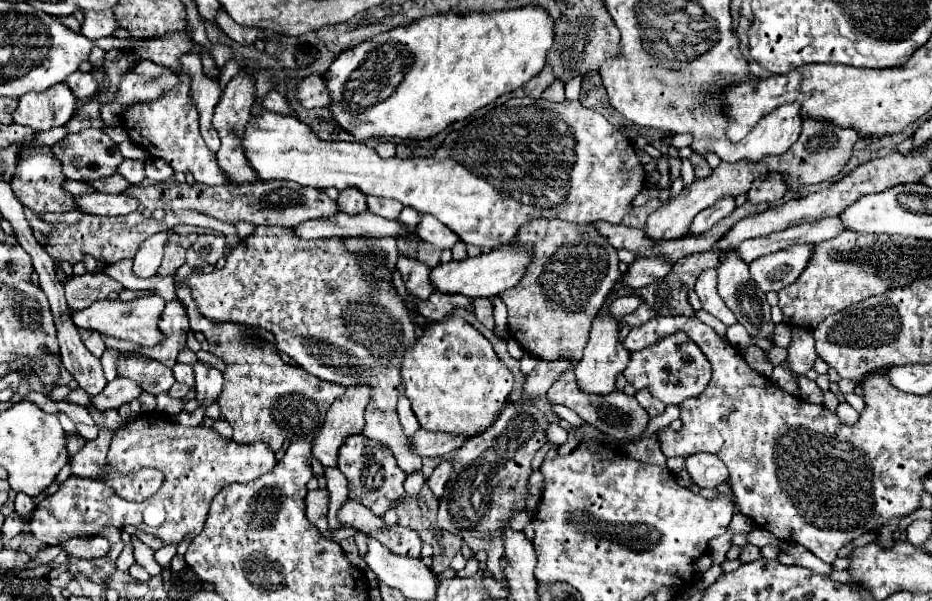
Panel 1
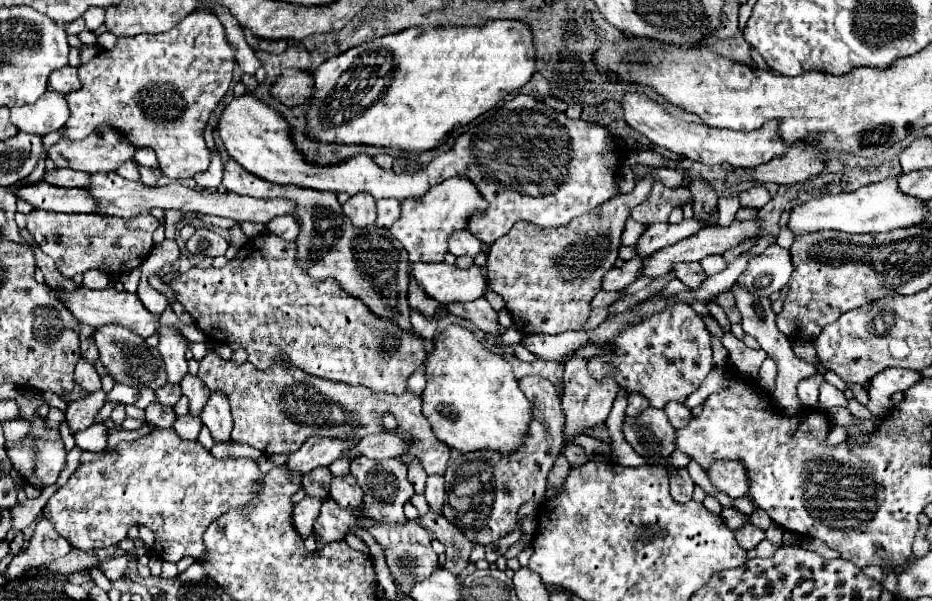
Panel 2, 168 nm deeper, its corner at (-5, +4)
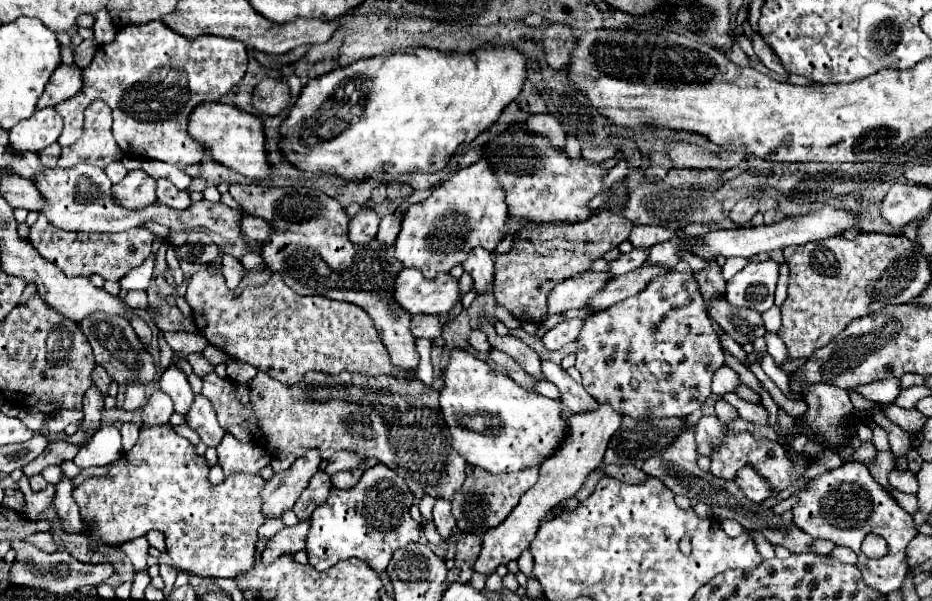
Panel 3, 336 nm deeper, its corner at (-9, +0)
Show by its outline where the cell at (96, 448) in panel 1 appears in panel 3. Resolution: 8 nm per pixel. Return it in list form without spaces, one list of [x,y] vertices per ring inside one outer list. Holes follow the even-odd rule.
[[[128,384],[124,390],[124,410],[138,410],[146,402],[144,386],[142,384]]]

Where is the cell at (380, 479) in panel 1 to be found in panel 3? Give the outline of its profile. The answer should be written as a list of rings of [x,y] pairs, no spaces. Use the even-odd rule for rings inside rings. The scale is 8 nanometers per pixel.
[[[384,464],[364,472],[358,484],[350,490],[330,488],[328,500],[320,504],[310,518],[310,530],[306,536],[308,564],[314,570],[324,572],[338,560],[360,558],[376,574],[384,574],[398,548],[420,540],[420,530],[416,528],[418,522],[410,516],[412,502],[414,496],[404,480]]]

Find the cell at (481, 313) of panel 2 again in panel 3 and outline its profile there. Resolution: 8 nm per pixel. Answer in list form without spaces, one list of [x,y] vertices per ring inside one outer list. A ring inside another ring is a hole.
[[[488,320],[482,322],[482,330],[486,332],[486,336],[490,338],[490,346],[502,350],[502,352],[508,352],[518,364],[522,370],[526,370],[532,378],[536,380],[544,380],[544,374],[540,370],[540,358],[534,350],[530,350],[524,342],[520,342],[518,338],[512,338],[512,336],[498,336],[496,330],[488,324]]]

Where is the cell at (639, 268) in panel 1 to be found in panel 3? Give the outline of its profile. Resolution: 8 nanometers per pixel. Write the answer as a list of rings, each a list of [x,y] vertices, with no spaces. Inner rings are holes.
[[[580,272],[558,284],[548,294],[548,314],[562,314],[572,308],[582,308],[584,300],[606,284],[604,272]]]

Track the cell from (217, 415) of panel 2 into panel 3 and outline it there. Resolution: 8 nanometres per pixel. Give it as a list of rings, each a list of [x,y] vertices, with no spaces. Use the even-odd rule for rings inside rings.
[[[230,434],[224,436],[220,442],[218,450],[218,464],[224,470],[224,476],[232,476],[236,472],[246,472],[246,474],[258,474],[270,458],[264,456],[264,450],[256,444],[242,444]]]

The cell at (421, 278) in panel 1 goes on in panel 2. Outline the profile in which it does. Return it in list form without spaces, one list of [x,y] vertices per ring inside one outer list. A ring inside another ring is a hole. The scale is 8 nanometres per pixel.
[[[410,280],[408,284],[408,302],[414,310],[422,312],[424,316],[434,316],[438,308],[438,300],[432,300],[428,294],[424,294],[424,290],[420,288],[420,284],[416,284],[416,280]]]

